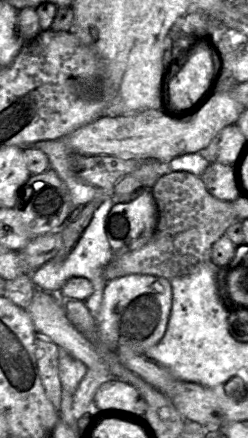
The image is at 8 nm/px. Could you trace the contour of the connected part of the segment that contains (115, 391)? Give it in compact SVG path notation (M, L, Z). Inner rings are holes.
M110 379L98 388L93 404L99 409L123 409L140 415L147 410L147 403L139 391L118 379Z

